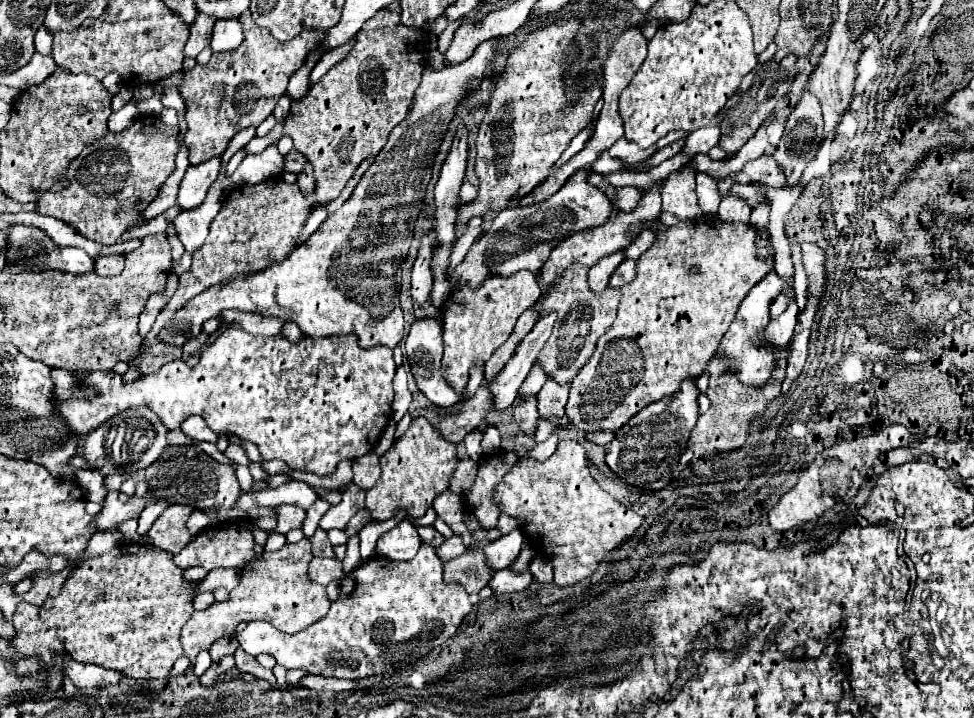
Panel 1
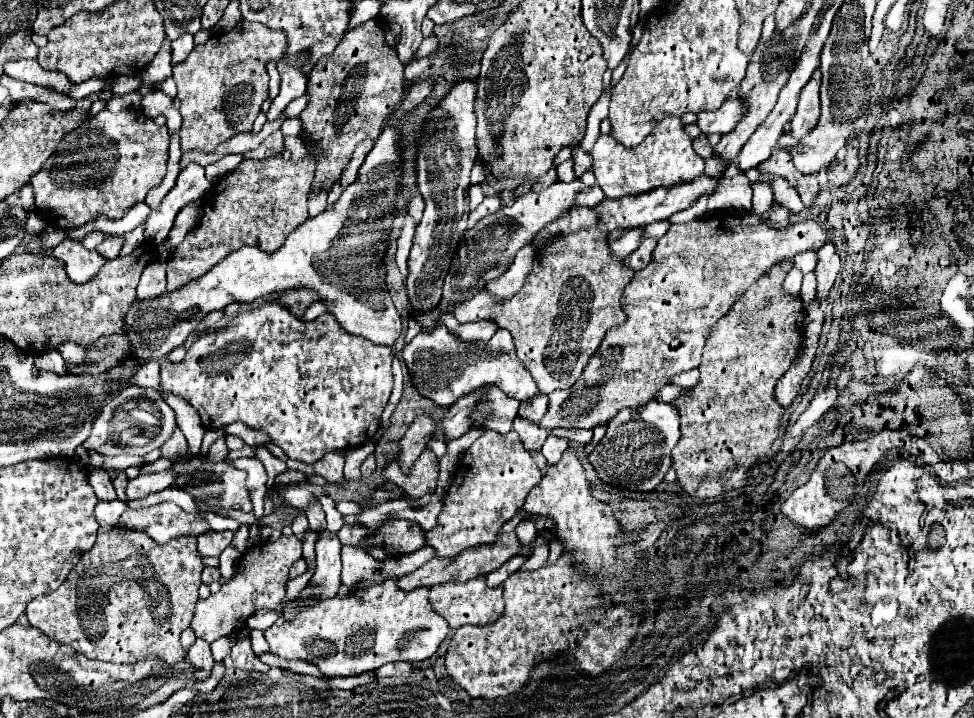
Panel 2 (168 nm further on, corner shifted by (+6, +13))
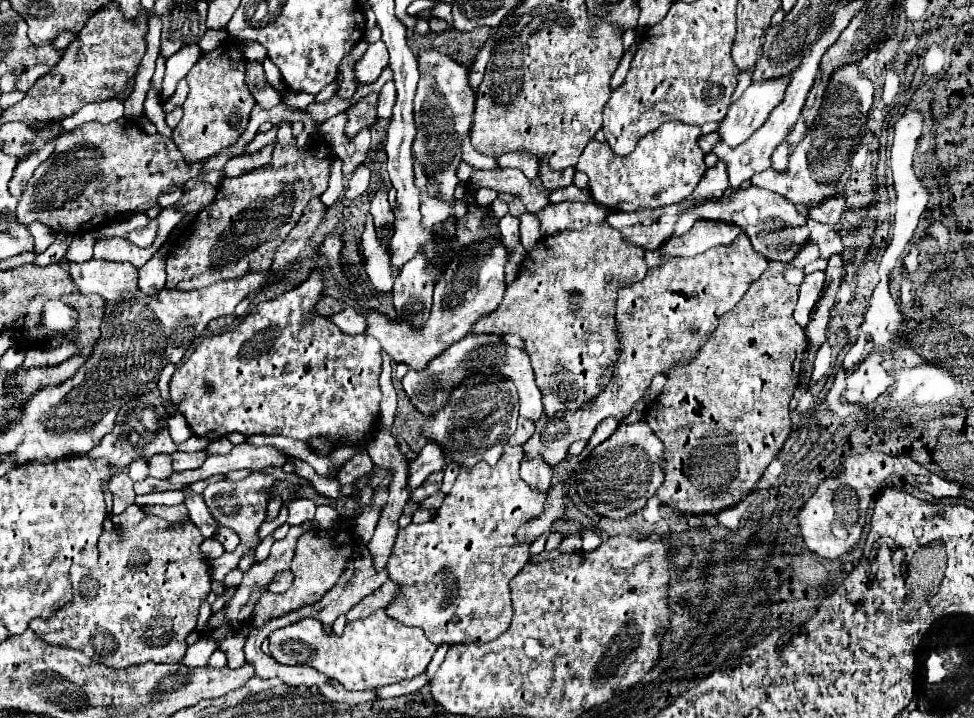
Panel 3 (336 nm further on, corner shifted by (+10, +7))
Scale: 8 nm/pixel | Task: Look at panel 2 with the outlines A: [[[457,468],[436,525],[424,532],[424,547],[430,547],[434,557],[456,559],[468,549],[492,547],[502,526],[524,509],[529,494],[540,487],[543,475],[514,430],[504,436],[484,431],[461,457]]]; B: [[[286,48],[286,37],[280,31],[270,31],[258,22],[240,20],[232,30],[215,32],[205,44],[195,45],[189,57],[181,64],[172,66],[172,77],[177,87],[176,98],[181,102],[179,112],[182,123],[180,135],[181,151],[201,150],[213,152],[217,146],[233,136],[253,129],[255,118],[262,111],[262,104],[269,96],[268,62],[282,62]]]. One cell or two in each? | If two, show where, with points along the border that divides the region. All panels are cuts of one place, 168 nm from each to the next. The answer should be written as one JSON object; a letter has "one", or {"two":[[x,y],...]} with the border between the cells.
{"A":"one","B":"one"}

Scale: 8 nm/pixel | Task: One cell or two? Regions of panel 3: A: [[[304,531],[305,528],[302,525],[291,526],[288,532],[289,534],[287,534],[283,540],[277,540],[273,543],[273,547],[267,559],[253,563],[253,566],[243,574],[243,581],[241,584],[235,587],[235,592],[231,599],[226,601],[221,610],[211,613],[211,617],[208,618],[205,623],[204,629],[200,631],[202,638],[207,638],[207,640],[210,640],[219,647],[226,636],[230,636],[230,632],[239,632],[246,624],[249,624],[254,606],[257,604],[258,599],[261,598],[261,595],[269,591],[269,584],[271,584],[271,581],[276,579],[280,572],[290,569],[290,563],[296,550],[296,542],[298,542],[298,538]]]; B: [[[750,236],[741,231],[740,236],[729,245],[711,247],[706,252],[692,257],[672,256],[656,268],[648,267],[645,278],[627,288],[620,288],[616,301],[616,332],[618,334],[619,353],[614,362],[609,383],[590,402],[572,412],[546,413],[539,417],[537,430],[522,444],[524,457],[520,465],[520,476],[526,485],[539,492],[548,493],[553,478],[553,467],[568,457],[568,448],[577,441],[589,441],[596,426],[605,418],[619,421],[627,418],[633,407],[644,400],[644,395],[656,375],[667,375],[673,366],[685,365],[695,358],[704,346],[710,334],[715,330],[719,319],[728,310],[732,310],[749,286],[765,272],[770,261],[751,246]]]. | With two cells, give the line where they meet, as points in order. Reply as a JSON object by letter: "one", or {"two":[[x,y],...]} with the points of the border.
{"A":"one","B":{"two":[[524,455],[533,456],[539,454],[552,467]]}}

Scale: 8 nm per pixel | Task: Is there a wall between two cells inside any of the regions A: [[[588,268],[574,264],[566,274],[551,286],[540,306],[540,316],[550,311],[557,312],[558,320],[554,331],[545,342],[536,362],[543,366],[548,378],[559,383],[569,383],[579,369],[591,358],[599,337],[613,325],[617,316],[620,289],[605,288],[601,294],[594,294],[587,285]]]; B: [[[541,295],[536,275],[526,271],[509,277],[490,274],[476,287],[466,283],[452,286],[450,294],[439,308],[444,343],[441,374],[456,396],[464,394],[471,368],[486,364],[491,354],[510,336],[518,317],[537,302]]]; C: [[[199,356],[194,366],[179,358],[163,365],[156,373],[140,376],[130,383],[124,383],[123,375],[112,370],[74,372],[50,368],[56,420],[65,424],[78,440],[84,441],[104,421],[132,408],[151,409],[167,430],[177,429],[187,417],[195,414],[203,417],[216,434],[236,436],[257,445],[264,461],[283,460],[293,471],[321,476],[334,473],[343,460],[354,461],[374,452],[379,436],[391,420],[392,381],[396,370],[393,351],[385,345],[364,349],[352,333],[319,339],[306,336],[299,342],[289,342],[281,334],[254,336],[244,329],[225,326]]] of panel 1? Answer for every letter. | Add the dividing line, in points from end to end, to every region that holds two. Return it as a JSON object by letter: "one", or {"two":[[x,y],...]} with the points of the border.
{"A":"one","B":"one","C":"one"}

